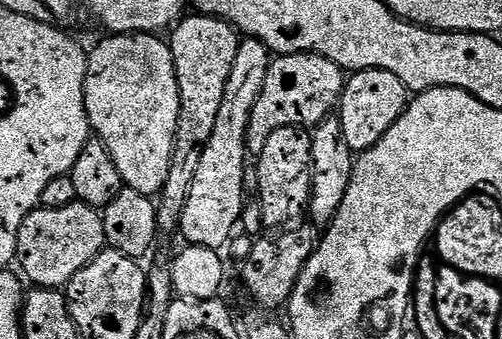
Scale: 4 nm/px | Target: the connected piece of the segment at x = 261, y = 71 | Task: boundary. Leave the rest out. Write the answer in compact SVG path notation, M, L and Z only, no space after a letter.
M243 37L236 48L236 60L232 64L232 73L228 76L228 85L224 87L224 100L220 103L220 112L216 115L216 128L212 128L212 140L208 140L208 148L204 148L204 156L200 156L200 168L196 171L196 180L192 184L192 192L188 196L188 204L184 204L184 216L180 227L181 237L186 237L185 241L191 246L203 246L204 248L212 248L216 251L223 249L222 245L229 240L234 234L234 225L238 222L238 217L242 214L242 197L246 194L246 158L248 159L248 151L246 149L246 133L248 132L248 124L252 116L252 108L256 108L256 100L260 100L260 92L264 92L264 80L268 76L268 68L272 61L272 55L260 40L255 38Z

